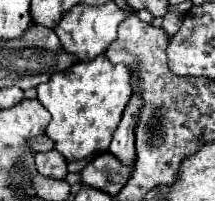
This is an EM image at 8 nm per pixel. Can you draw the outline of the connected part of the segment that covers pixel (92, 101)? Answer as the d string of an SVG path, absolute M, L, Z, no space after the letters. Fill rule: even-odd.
M98 55L88 63L74 63L70 69L54 73L48 83L38 87L38 101L52 115L46 137L54 141L54 149L62 153L66 161L80 161L104 153L130 95L130 71L124 65L112 65L104 55Z

